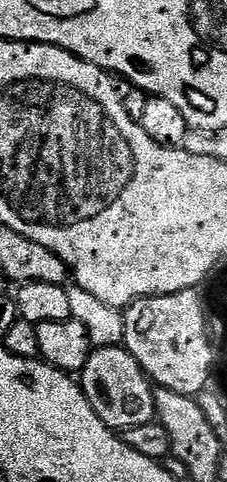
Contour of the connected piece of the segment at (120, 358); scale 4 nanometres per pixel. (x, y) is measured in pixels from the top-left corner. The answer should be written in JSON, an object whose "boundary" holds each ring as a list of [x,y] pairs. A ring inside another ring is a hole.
{"boundary":[[[125,346],[95,347],[88,360],[80,365],[80,372],[82,392],[88,398],[92,410],[96,410],[98,417],[109,428],[121,430],[155,423],[152,381]]]}

